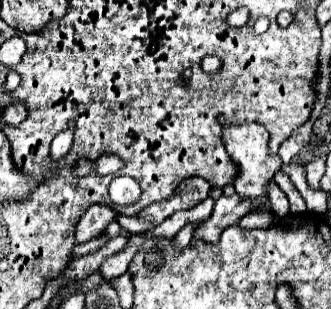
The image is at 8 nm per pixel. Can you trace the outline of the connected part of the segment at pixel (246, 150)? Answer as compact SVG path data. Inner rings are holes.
M223 118L219 119L222 126L221 138L227 148L227 154L231 160L235 160L235 166L239 166L239 180L233 180L233 188L243 198L259 198L267 194L267 182L275 176L275 172L281 168L279 156L269 156L269 132L261 124L226 124Z

